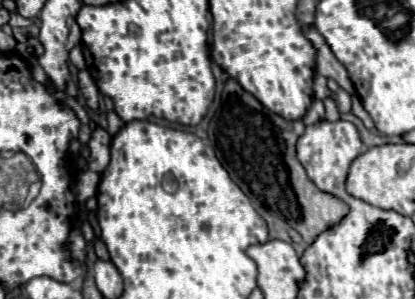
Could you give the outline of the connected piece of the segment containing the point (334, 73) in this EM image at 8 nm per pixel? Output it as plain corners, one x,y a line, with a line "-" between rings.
310,25
306,29
306,37
312,41
312,45
318,49
318,59
316,59
316,71
320,75
328,75
332,79
336,79
336,83
346,89
350,95
354,93
354,87
350,83
348,71
342,67
342,63
338,63
338,59
334,57
334,53
330,51
330,45
322,39
322,35
314,29
314,25

